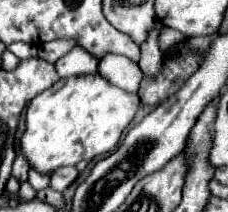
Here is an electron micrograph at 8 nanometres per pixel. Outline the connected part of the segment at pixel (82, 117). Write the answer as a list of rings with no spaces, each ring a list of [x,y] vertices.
[[[99,74],[71,76],[67,80],[61,78],[29,102],[19,152],[39,174],[53,174],[57,168],[75,166],[81,160],[109,154],[117,148],[121,132],[133,120],[137,106],[137,94],[127,94],[121,88],[115,88]]]

